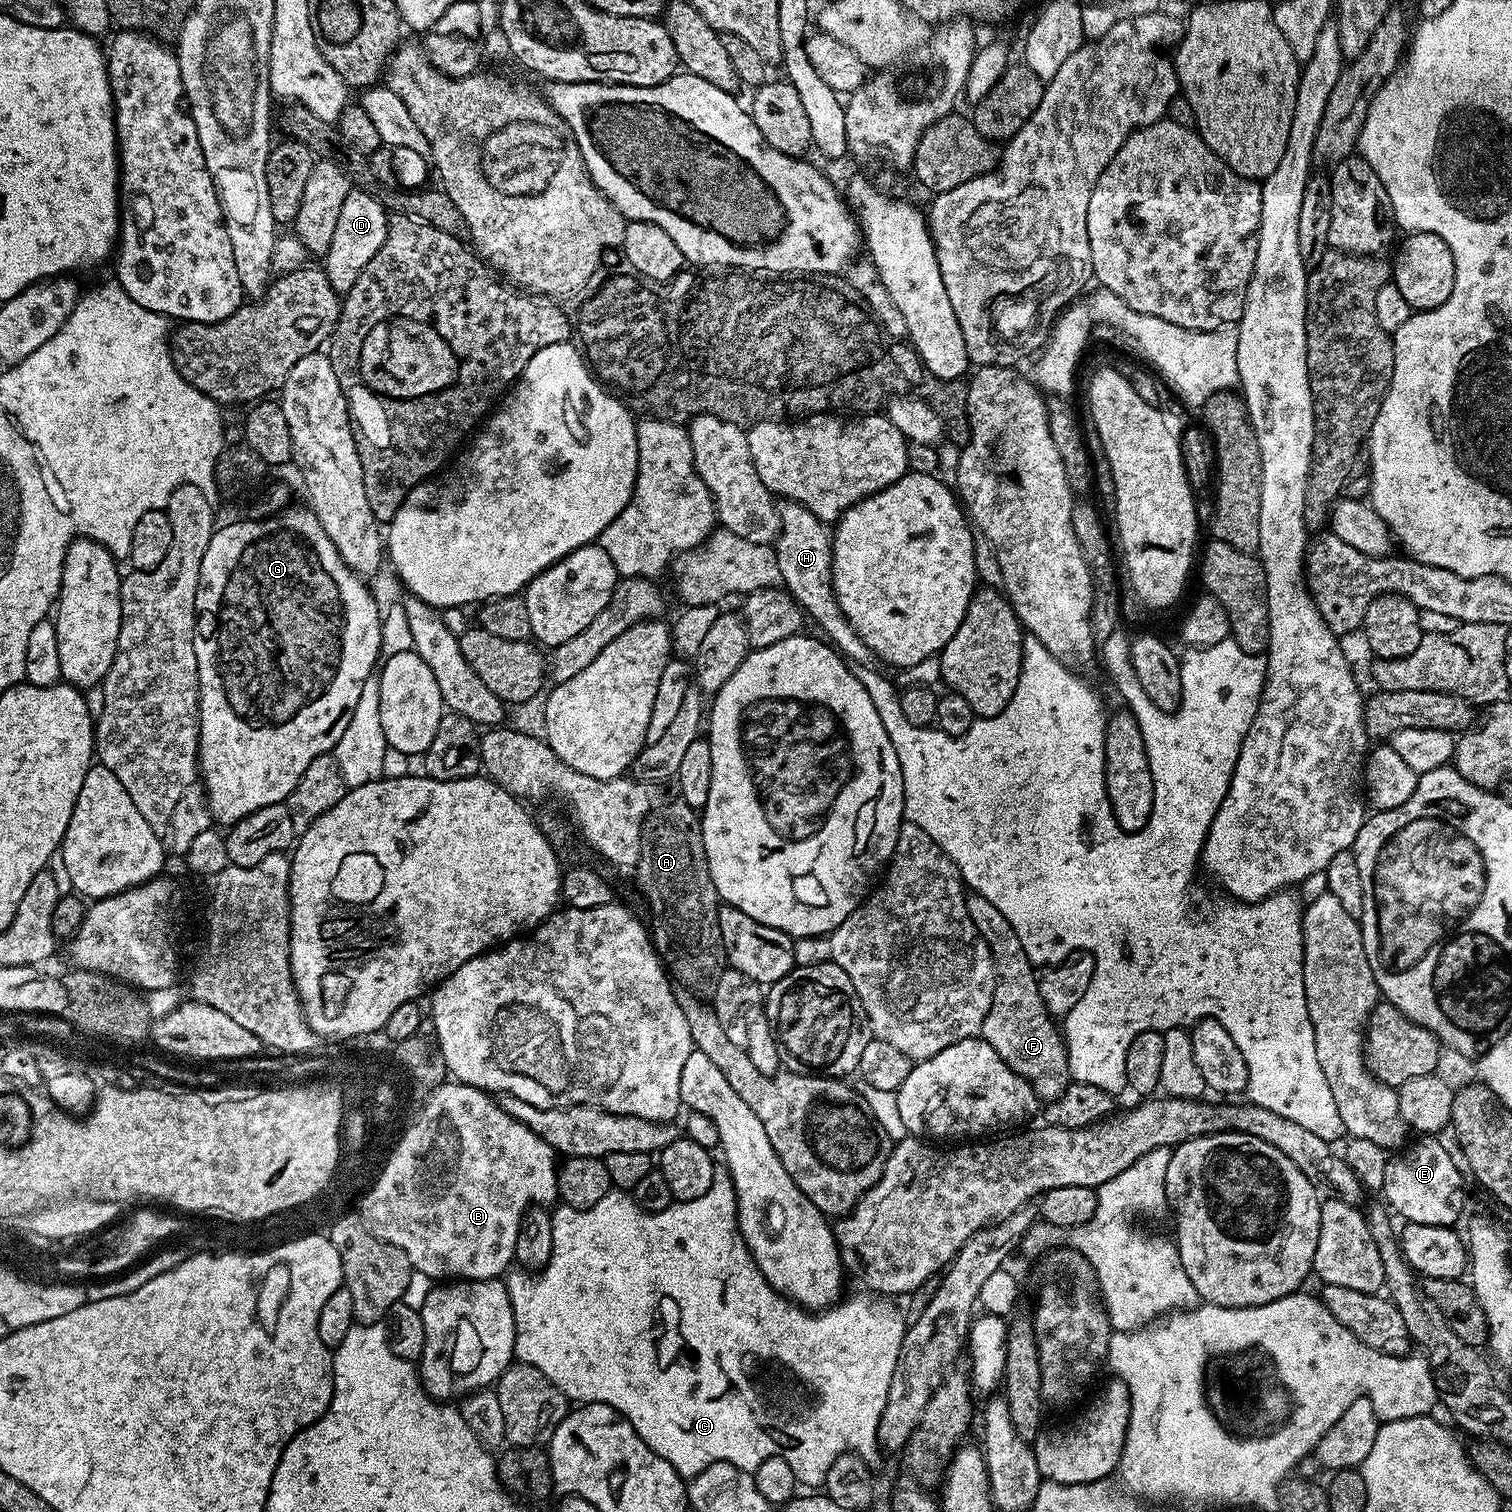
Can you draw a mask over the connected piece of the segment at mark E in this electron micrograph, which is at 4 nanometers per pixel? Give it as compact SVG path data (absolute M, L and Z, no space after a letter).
M1428 1138L1428 1139L1425 1139L1425 1140L1428 1140L1428 1141L1426 1141L1425 1144L1420 1144L1420 1145L1418 1145L1417 1148L1412 1148L1412 1149L1410 1149L1411 1147L1409 1147L1407 1150L1401 1151L1401 1152L1399 1153L1399 1155L1397 1155L1397 1156L1400 1156L1400 1155L1401 1155L1400 1157L1397 1158L1397 1160L1396 1160L1396 1157L1395 1157L1395 1158L1392 1158L1392 1159L1389 1159L1388 1165L1386 1166L1386 1178L1384 1179L1384 1186L1383 1186L1383 1189L1382 1189L1382 1196L1385 1196L1385 1198L1383 1197L1383 1199L1386 1201L1387 1207L1388 1207L1389 1209L1391 1209L1391 1211L1392 1211L1393 1213L1395 1213L1395 1215L1396 1215L1397 1217L1405 1216L1403 1219L1404 1219L1405 1221L1407 1221L1407 1223L1409 1223L1409 1224L1425 1224L1426 1226L1452 1226L1452 1225L1455 1225L1455 1224L1457 1223L1455 1220L1459 1218L1459 1216L1460 1216L1460 1211L1462 1211L1463 1208L1464 1208L1464 1180L1463 1180L1462 1177L1460 1177L1460 1168L1461 1168L1461 1165L1458 1163L1458 1160L1457 1160L1457 1164L1458 1164L1458 1165L1456 1165L1456 1160L1455 1160L1455 1158L1452 1157L1451 1154L1448 1153L1447 1150L1444 1149L1442 1145L1440 1145L1440 1144L1435 1144L1435 1142L1432 1141L1432 1140L1435 1140L1435 1139Z

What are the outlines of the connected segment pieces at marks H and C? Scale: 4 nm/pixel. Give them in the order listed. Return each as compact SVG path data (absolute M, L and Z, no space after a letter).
M784 502L779 505L778 511L780 535L776 537L774 547L783 587L800 605L807 619L811 622L813 620L825 632L823 635L849 661L868 664L873 659L873 654L842 614L840 603L836 601L836 591L832 589L832 536L829 525L823 524L801 504Z
M716 1167L710 1190L706 1190L706 1194L702 1194L702 1198L673 1202L666 1210L661 1212L643 1212L627 1191L613 1190L606 1194L606 1198L602 1198L602 1202L598 1202L598 1206L594 1206L590 1210L574 1210L573 1208L563 1206L557 1207L552 1212L552 1225L554 1226L554 1250L552 1251L550 1262L537 1275L540 1277L537 1280L527 1280L524 1277L527 1275L523 1271L512 1270L507 1273L506 1283L508 1286L508 1297L512 1303L514 1322L516 1323L515 1359L519 1363L534 1366L542 1374L546 1374L546 1378L550 1378L550 1382L554 1382L554 1386L558 1386L561 1392L568 1397L569 1401L579 1402L580 1404L605 1404L614 1410L618 1410L634 1426L636 1433L648 1443L650 1450L654 1450L662 1458L666 1458L666 1462L670 1462L670 1466L674 1466L676 1473L685 1478L697 1476L702 1470L706 1470L706 1466L710 1466L714 1462L722 1462L723 1460L738 1466L744 1472L753 1473L758 1466L762 1466L762 1462L766 1462L766 1458L783 1454L786 1462L790 1462L790 1470L794 1470L796 1479L801 1485L816 1484L816 1486L820 1486L823 1485L826 1474L830 1470L830 1466L834 1464L836 1456L841 1456L843 1452L855 1452L857 1456L872 1458L876 1448L878 1452L876 1431L880 1425L880 1415L886 1406L886 1394L890 1390L888 1380L894 1378L894 1370L900 1357L900 1344L904 1341L906 1319L904 1320L903 1314L892 1305L895 1303L891 1299L881 1298L876 1294L863 1294L864 1296L856 1296L853 1300L848 1301L845 1299L843 1302L837 1303L835 1306L821 1311L819 1314L809 1314L805 1309L793 1304L791 1300L785 1300L783 1296L776 1293L766 1282L762 1270L758 1270L754 1258L748 1252L746 1242L740 1236L740 1230L736 1222L736 1191L734 1190L734 1182L730 1178L727 1167Z

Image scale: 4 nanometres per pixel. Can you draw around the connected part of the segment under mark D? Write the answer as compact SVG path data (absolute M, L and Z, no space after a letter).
M353 187L352 192L346 194L346 202L342 202L342 211L338 213L338 222L334 225L334 238L330 238L330 250L322 257L323 270L330 278L330 286L334 286L336 292L347 294L354 282L358 282L358 274L366 270L366 262L370 262L370 258L374 258L374 254L382 250L382 242L386 242L388 233L389 215L388 209L377 196L372 196L361 188Z

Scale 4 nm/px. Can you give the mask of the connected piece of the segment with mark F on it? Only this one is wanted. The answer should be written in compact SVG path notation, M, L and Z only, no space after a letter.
M975 894L969 895L966 910L982 939L990 946L996 967L994 998L986 1014L986 1022L982 1022L980 1036L987 1044L994 1046L994 1050L998 1050L998 1058L1002 1058L1002 1062L1006 1062L1010 1070L1017 1072L1034 1089L1041 1101L1057 1100L1068 1089L1070 1083L1068 1050L1057 1021L1048 1013L1042 1002L1037 969L1030 962L1030 958L1026 958L1026 950L1022 950L1022 942L1018 942L1018 934L1014 934L1014 926L1010 926L1010 922L1006 922L1004 915L994 910L994 906L986 902L986 898Z

